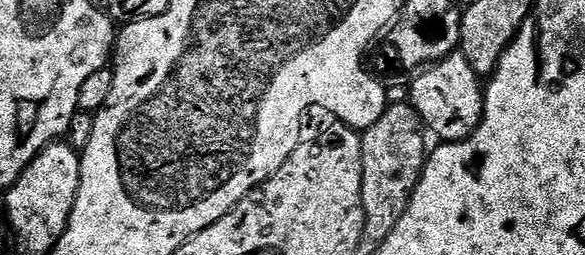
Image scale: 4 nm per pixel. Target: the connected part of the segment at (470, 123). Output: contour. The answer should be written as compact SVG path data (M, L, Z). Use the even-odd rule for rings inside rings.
M460 53L449 55L446 59L438 59L412 76L413 84L409 87L407 102L419 113L422 124L430 132L438 135L441 143L458 143L475 129L479 129L479 121L483 117L483 79L467 65Z

